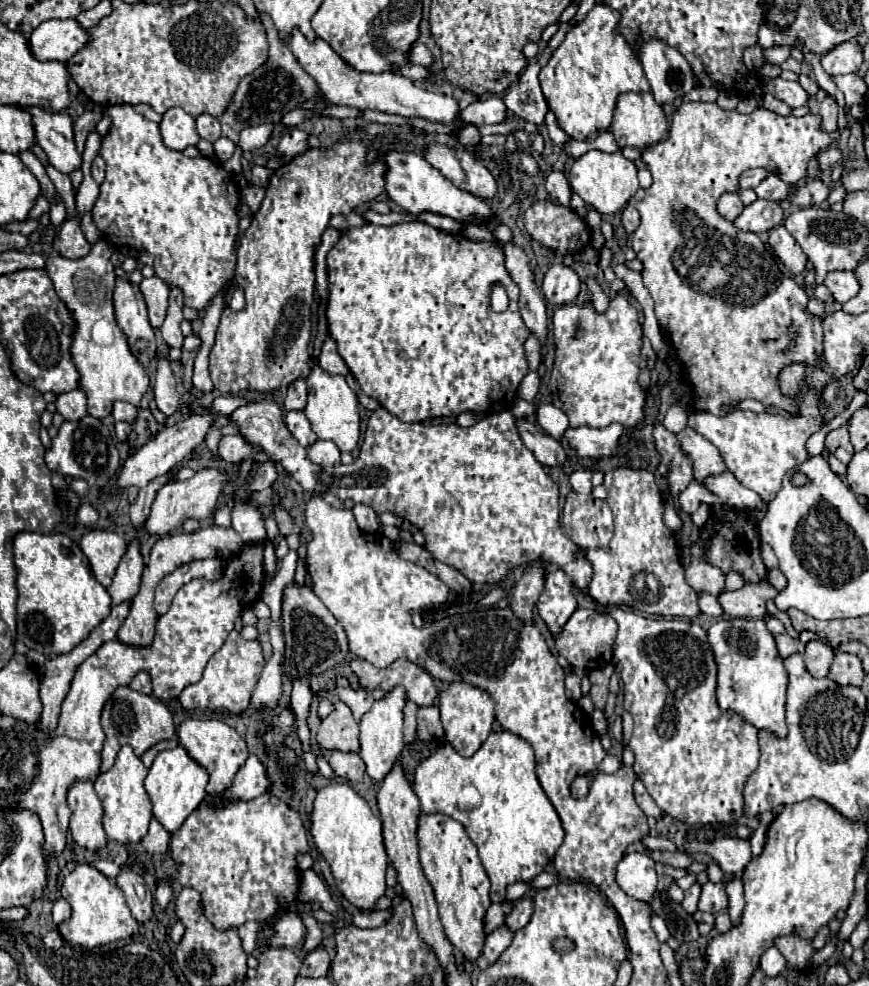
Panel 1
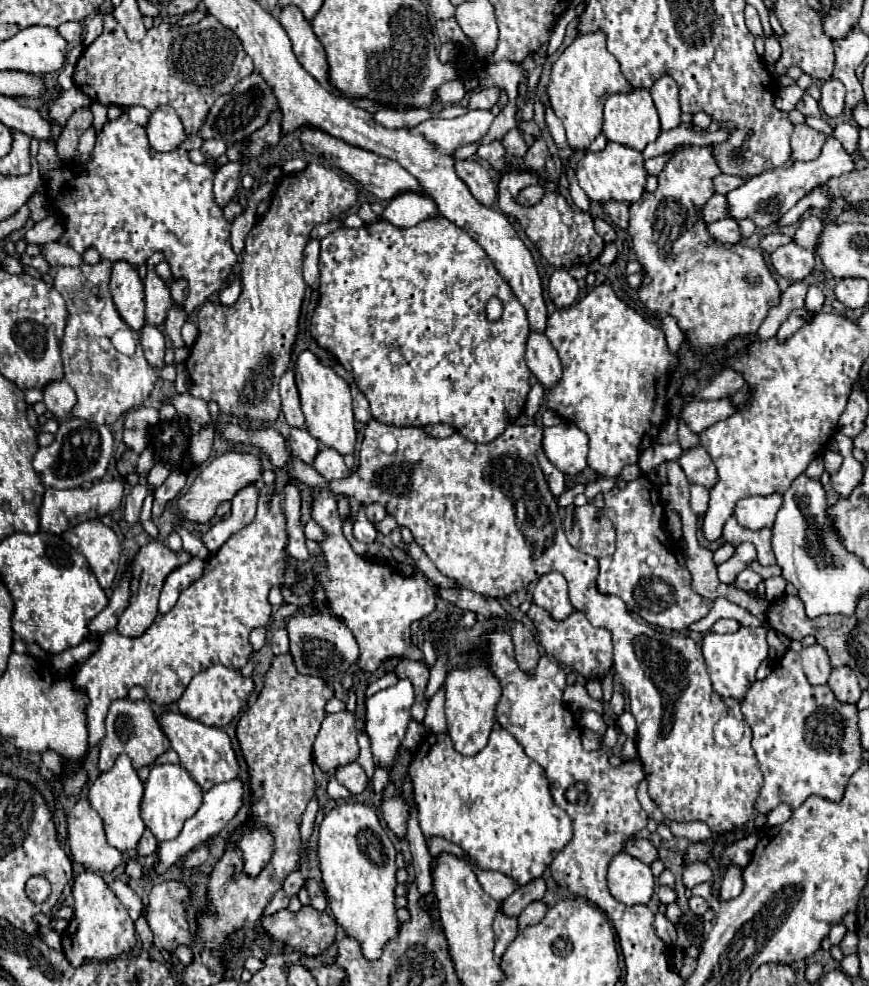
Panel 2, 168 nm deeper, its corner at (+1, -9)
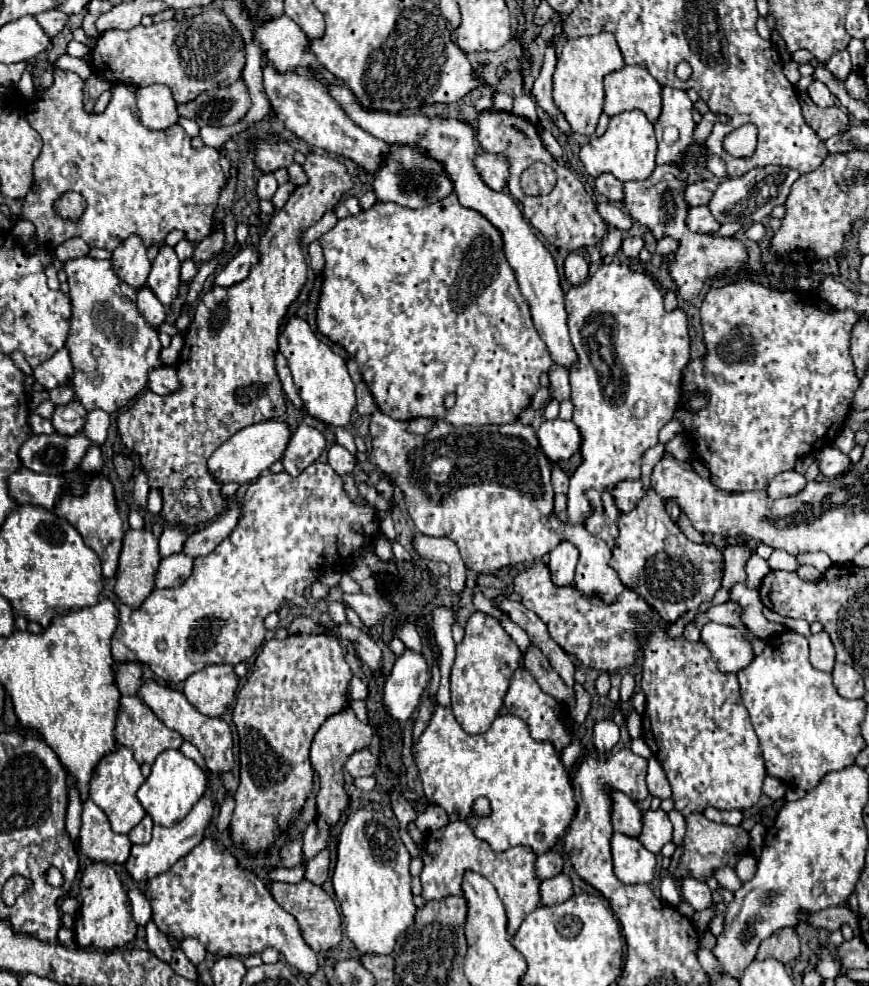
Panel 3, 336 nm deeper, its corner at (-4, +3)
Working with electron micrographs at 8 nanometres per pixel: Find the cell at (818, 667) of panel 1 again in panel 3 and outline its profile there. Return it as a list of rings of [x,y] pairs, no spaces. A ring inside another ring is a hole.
[[[816,633],[810,639],[810,663],[826,673],[832,673],[834,669],[834,645],[828,637],[828,633]]]

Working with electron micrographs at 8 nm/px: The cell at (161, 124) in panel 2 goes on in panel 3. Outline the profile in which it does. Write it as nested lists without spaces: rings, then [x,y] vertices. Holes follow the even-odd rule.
[[[152,85],[136,89],[136,105],[140,111],[140,121],[148,129],[166,129],[178,121],[176,101],[168,87]]]

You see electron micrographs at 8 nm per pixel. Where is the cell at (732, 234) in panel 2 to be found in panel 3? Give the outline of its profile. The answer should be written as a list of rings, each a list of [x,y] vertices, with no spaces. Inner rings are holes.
[[[688,207],[688,229],[694,233],[712,233],[720,227],[718,221],[714,221],[708,207]]]

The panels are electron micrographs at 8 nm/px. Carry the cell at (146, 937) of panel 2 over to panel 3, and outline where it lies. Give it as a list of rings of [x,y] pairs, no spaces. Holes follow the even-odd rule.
[[[150,921],[146,925],[146,943],[150,947],[150,951],[160,959],[160,961],[170,961],[172,959],[172,945],[168,941],[168,937],[164,933],[158,931],[158,927]]]

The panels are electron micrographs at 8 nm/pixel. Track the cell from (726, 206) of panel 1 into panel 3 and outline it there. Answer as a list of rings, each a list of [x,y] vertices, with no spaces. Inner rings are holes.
[[[696,181],[696,183],[690,183],[686,185],[686,191],[684,191],[684,199],[688,205],[706,205],[710,201],[710,197],[714,195],[716,191],[716,183],[714,181]]]

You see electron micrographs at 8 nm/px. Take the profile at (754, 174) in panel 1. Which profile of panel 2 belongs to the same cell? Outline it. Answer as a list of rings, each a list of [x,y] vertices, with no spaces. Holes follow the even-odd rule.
[[[719,175],[713,179],[713,183],[715,183],[717,193],[727,195],[727,191],[733,191],[735,187],[741,187],[743,183],[747,183],[747,179],[741,179],[737,175]]]

